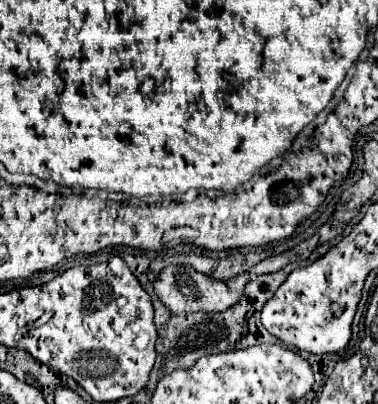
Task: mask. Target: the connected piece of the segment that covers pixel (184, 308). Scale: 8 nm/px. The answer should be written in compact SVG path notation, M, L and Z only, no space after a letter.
M170 265L166 267L158 281L154 283L154 291L160 297L160 301L174 313L174 315L184 315L184 313L222 313L224 309L232 307L236 301L242 299L242 281L240 279L228 279L228 281L218 281L214 277L202 275L190 267L182 265Z

